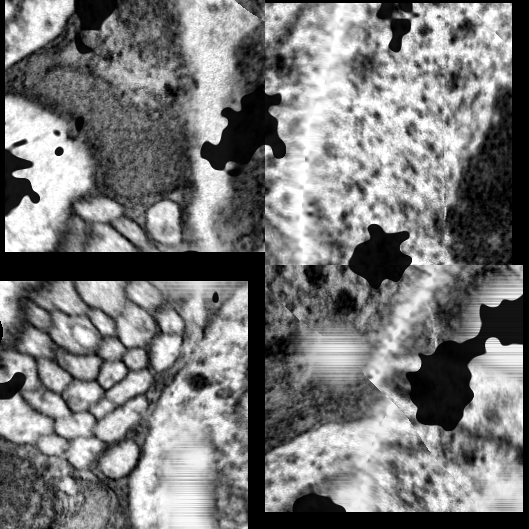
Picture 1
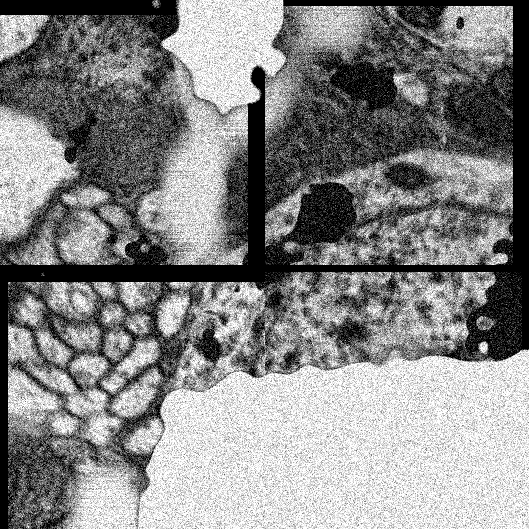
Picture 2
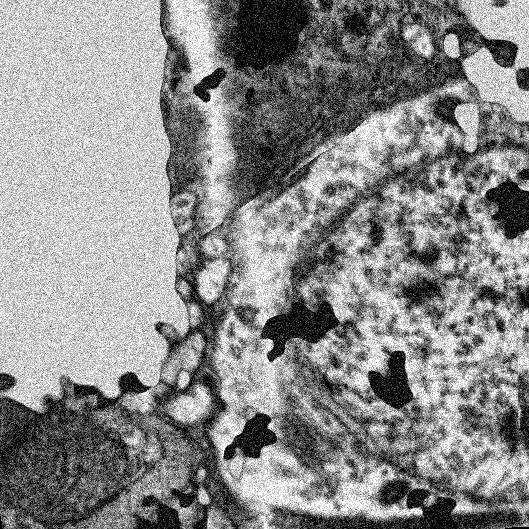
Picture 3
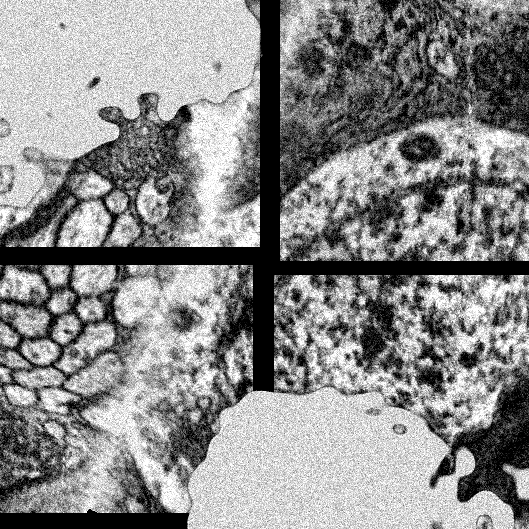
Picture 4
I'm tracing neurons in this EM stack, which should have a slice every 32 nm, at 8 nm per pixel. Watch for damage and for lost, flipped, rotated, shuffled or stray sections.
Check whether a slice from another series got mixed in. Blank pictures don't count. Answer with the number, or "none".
none

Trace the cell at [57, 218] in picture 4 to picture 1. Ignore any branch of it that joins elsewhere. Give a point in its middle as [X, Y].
[65, 299]

